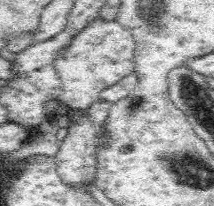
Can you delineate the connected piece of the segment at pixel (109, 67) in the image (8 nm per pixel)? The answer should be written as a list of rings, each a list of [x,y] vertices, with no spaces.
[[[94,20],[76,39],[56,68],[62,81],[62,111],[85,112],[100,99],[100,91],[135,70],[135,40],[117,22]]]

